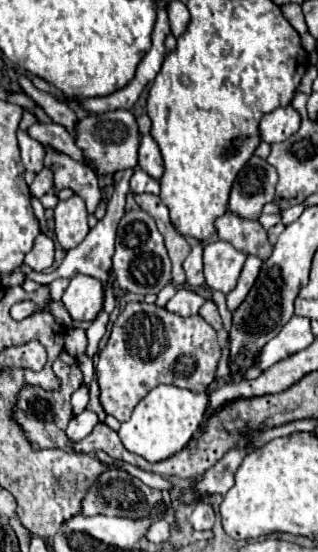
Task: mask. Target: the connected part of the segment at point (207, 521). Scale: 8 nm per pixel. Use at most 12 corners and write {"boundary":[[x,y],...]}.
{"boundary":[[204,501],[196,505],[190,515],[192,527],[212,529],[214,515],[212,505]]}

